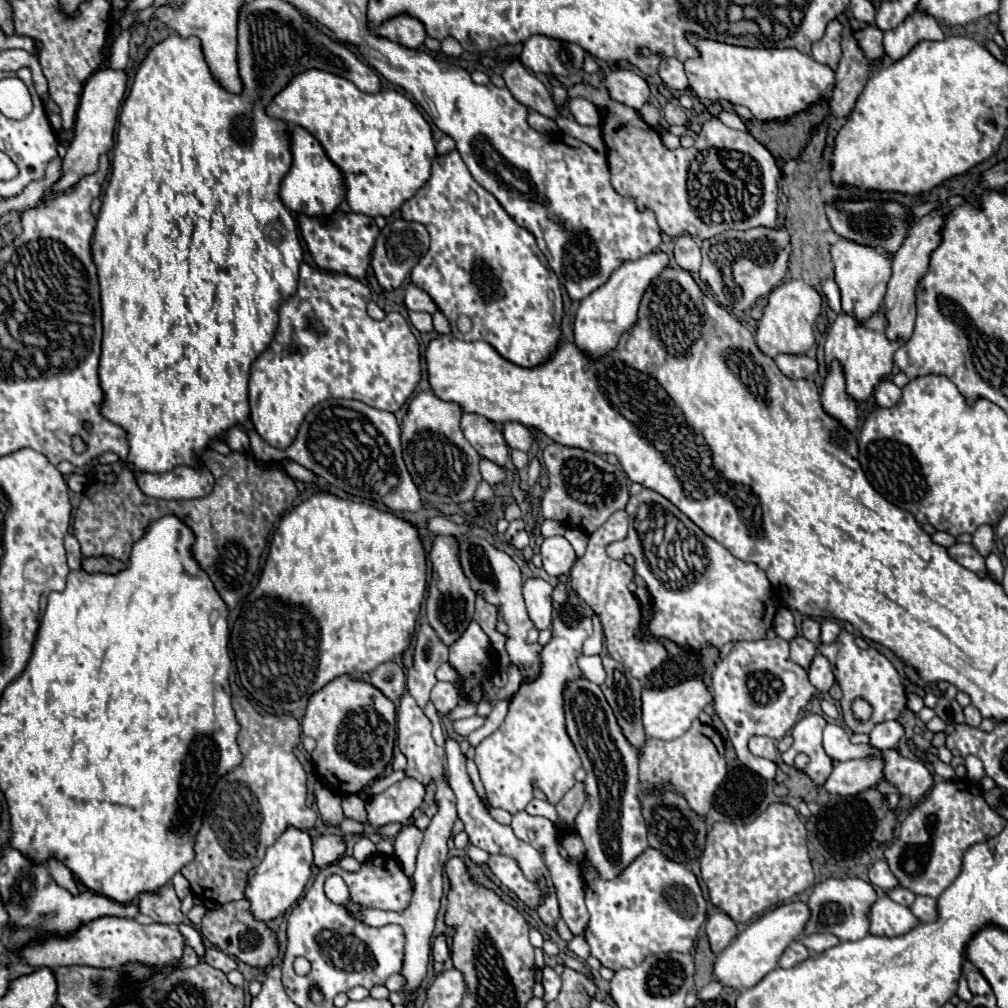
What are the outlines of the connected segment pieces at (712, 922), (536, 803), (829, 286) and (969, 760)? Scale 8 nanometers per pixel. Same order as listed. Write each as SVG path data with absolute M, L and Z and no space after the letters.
M717 912L717 914L707 918L705 932L707 932L707 938L709 938L713 954L719 954L737 936L737 926L735 926L735 922L725 912Z
M534 798L526 807L526 812L533 816L543 816L549 819L552 823L557 823L559 820L555 806L545 800Z
M827 280L823 284L823 292L827 296L827 302L829 302L831 310L835 310L837 314L841 314L841 290L839 290L837 282L835 280Z
M967 756L965 758L965 768L967 768L967 778L971 782L979 782L985 776L983 764L981 764L981 760L977 756Z

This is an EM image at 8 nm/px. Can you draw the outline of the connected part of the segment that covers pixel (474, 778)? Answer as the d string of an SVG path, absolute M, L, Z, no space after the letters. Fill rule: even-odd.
M467 760L467 771L473 786L475 786L475 790L477 790L477 792L479 792L479 796L483 798L483 794L485 794L485 792L483 792L483 786L481 786L481 782L479 782L478 769L473 760Z

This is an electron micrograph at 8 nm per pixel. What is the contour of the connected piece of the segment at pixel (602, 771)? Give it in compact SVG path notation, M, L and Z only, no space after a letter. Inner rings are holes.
M581 676L565 686L563 712L567 734L587 772L587 800L577 814L575 828L583 838L585 858L609 880L649 846L639 800L639 756L635 746L625 738L601 688L587 678Z

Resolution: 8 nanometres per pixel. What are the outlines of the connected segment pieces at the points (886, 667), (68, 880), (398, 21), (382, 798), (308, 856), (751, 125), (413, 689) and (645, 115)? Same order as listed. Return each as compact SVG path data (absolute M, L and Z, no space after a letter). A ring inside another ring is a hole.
M841 630L841 634L837 636L837 640L833 644L827 644L827 646L821 644L819 652L831 662L835 680L839 682L839 686L843 690L843 698L841 698L843 722L847 724L847 728L851 728L853 734L861 734L861 732L869 734L879 722L897 720L903 714L903 710L907 708L907 696L905 696L905 690L903 690L903 684L901 684L899 674L893 668L893 664L881 652L877 652L875 648L867 648L867 650L859 648L855 644L855 636L849 634L847 630ZM859 696L873 702L873 716L865 724L857 722L853 718L853 712L851 712L851 702Z
M47 858L47 870L49 870L49 874L53 876L53 880L59 884L59 886L63 886L63 888L67 888L69 892L73 892L73 894L77 894L77 886L75 886L75 882L73 882L73 876L71 876L71 870L65 866L65 864L61 864L57 858Z
M399 14L399 16L385 20L377 28L377 34L381 34L381 36L385 36L405 48L421 48L423 40L427 36L425 26L409 14Z
M403 778L401 782L393 784L385 792L365 802L367 810L365 824L373 828L383 828L391 822L405 824L411 818L413 810L423 804L423 798L425 786L413 778Z
M287 828L277 842L265 852L265 858L259 866L249 872L249 880L245 886L245 900L251 904L251 914L255 920L269 922L277 916L283 916L289 908L295 906L303 888L313 872L313 852L311 852L311 838L307 832Z
M813 104L809 110L797 112L787 120L747 120L745 126L749 128L751 136L755 136L775 158L789 158L799 156L803 146L807 144L813 128L817 128L827 114L825 104Z
M421 624L415 644L415 664L407 672L407 690L423 708L429 702L429 692L437 684L435 670L447 662L447 646L437 640L437 634L429 624Z
M646 103L639 111L642 119L650 126L657 125L661 118L661 111L652 104Z

